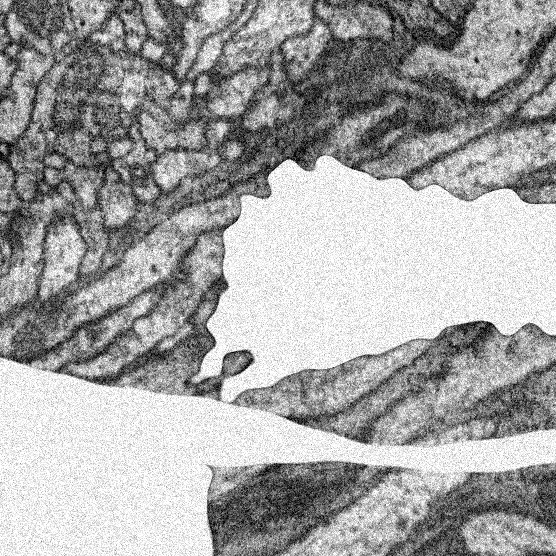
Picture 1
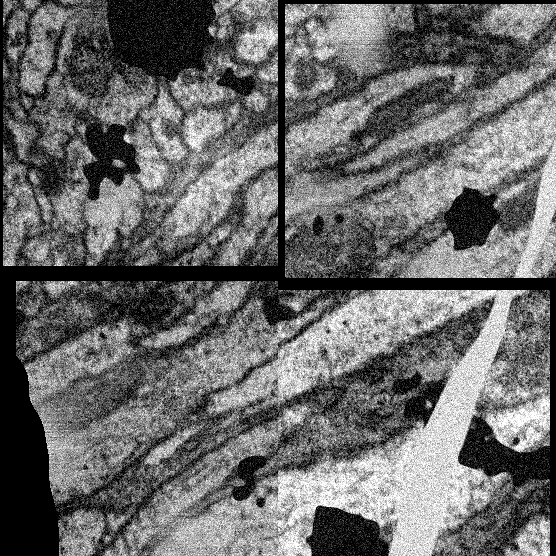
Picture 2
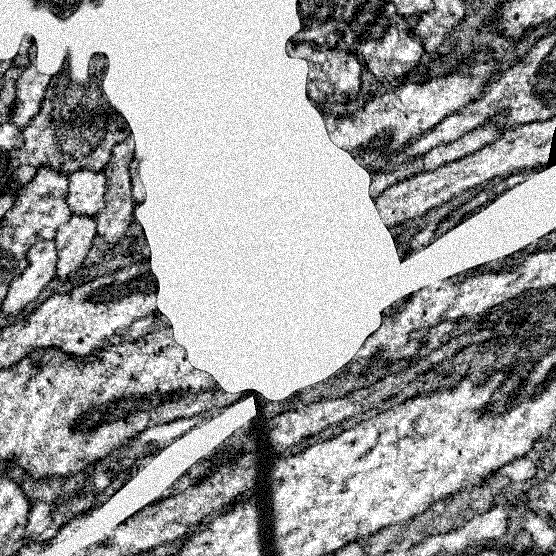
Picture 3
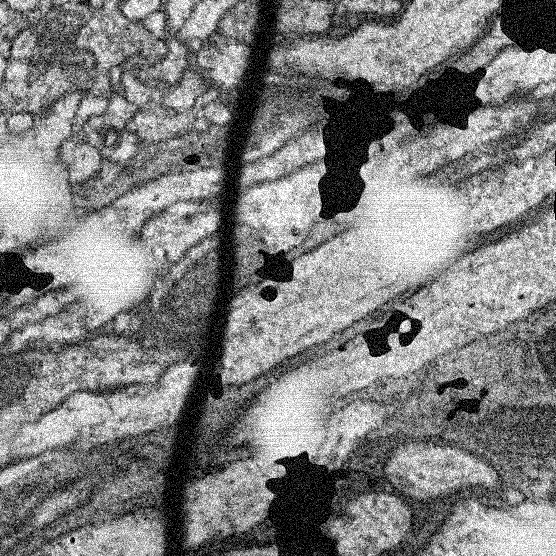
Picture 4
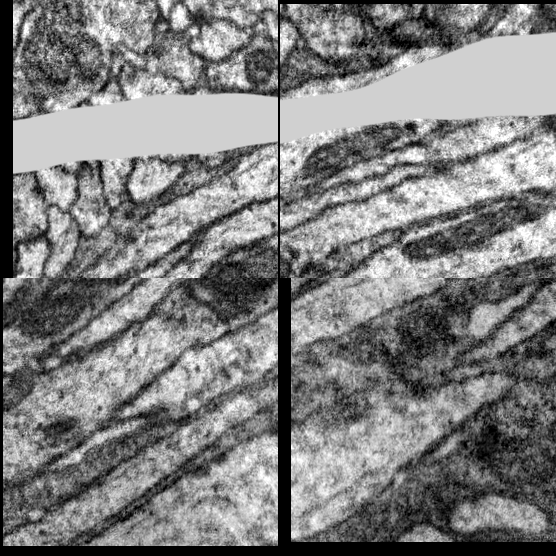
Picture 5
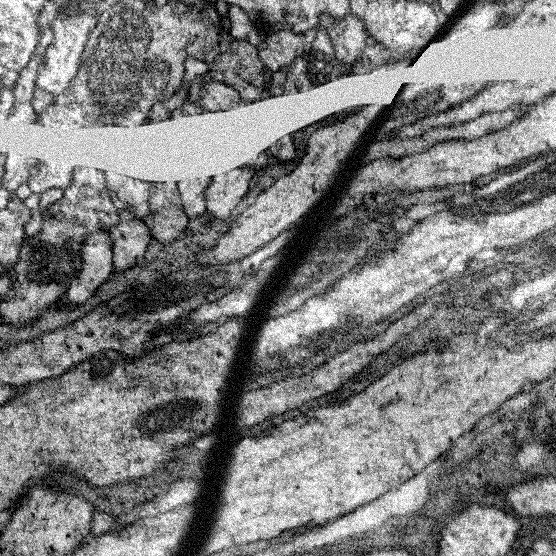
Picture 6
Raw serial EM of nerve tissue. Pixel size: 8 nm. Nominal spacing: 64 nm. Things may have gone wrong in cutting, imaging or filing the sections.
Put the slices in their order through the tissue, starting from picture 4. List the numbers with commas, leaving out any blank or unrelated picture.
4, 1, 2, 5, 6, 3

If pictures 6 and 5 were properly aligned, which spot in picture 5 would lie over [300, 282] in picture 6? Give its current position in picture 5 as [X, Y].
[261, 300]

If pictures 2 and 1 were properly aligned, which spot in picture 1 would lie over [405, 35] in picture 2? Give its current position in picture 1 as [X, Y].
[384, 50]

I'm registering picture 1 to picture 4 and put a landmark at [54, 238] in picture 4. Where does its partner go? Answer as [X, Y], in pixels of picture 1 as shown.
[91, 274]

